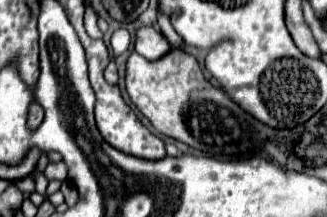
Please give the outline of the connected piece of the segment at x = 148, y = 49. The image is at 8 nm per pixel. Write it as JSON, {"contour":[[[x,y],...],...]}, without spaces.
{"contour":[[[142,26],[136,30],[134,46],[136,46],[136,52],[148,60],[158,60],[172,48],[168,40],[162,36],[162,32],[158,32],[152,26]]]}

